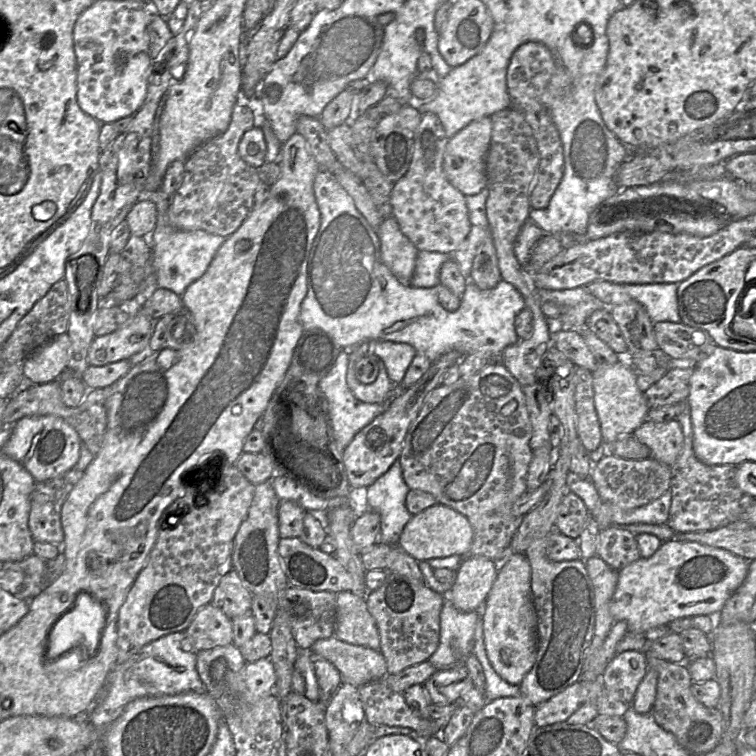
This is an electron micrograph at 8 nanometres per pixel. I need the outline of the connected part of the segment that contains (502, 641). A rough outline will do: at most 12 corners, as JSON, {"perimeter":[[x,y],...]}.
{"perimeter":[[531,566],[499,568],[481,622],[502,679],[519,686],[535,663]]}

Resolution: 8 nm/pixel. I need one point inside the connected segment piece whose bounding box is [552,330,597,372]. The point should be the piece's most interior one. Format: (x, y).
(571, 343)

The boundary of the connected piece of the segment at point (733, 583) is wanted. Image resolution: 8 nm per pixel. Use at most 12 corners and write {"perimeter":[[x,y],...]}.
{"perimeter":[[671,538],[618,570],[614,621],[636,634],[716,617],[749,561]]}

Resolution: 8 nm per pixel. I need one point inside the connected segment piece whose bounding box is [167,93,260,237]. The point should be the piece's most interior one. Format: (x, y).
(217, 191)

